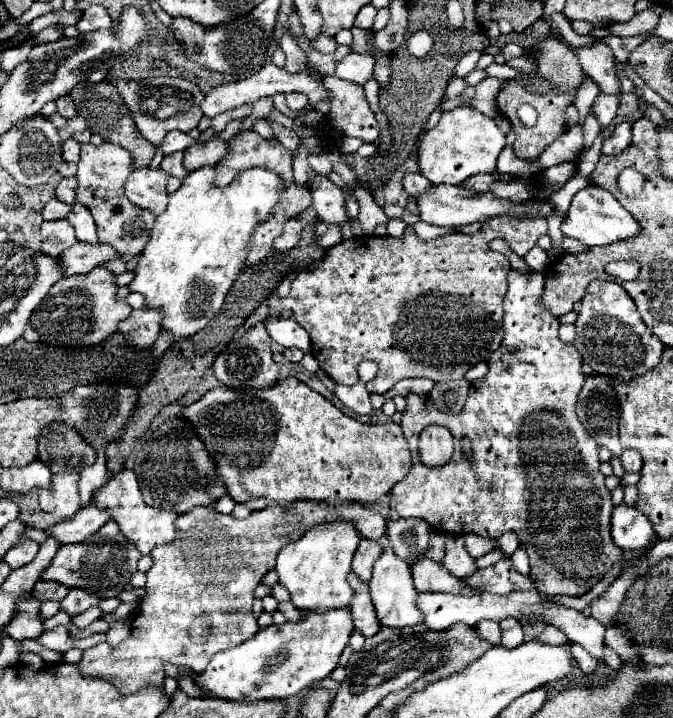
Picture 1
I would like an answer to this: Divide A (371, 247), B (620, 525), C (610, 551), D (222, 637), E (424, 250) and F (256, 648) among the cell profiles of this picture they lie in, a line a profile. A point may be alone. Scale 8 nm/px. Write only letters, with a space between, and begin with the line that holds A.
A E
B
C
D
F

